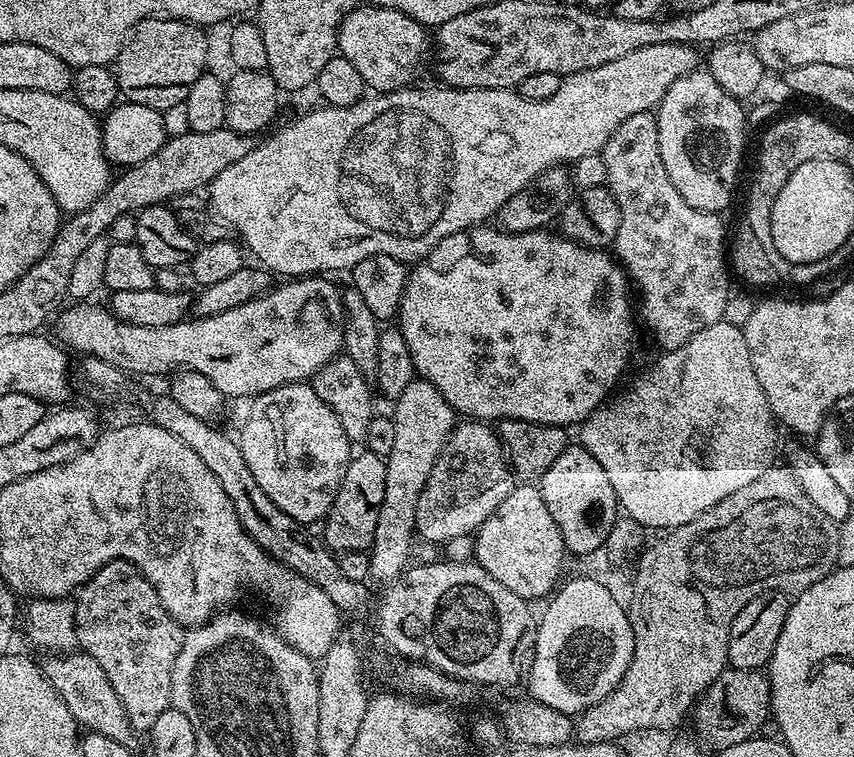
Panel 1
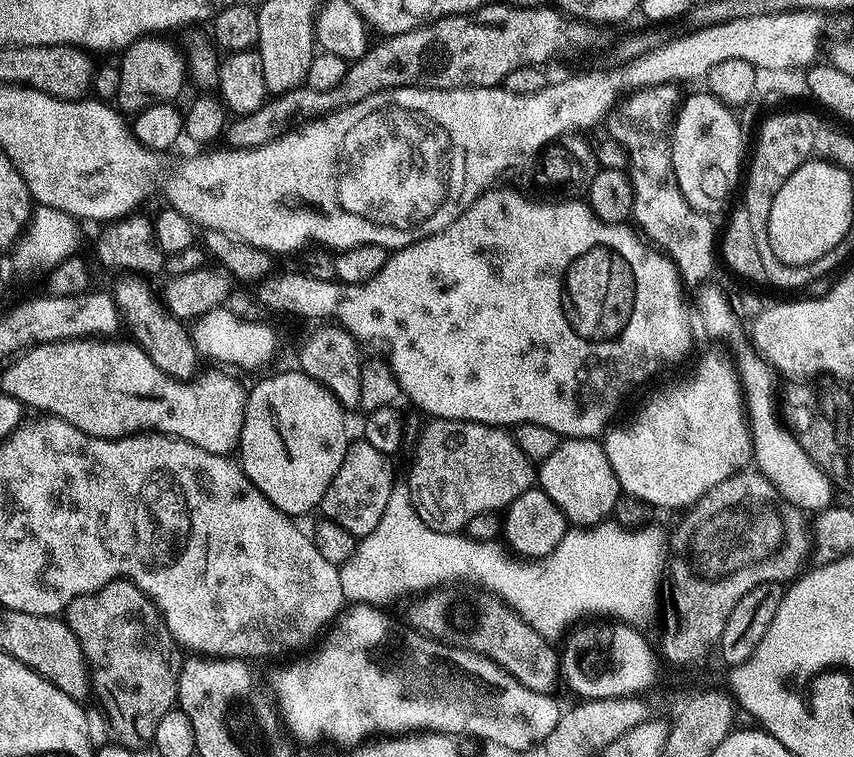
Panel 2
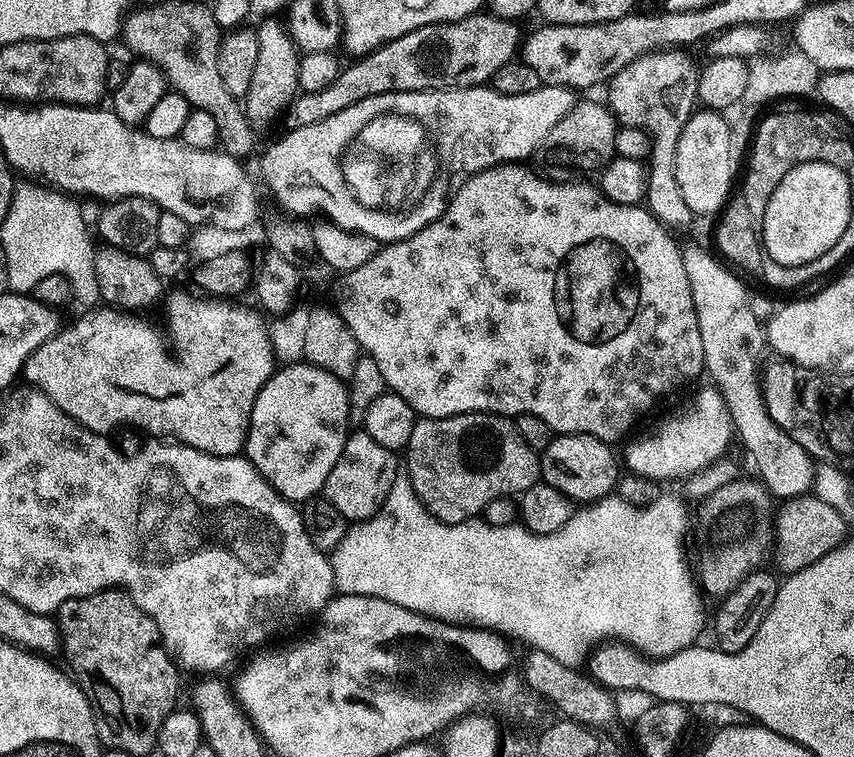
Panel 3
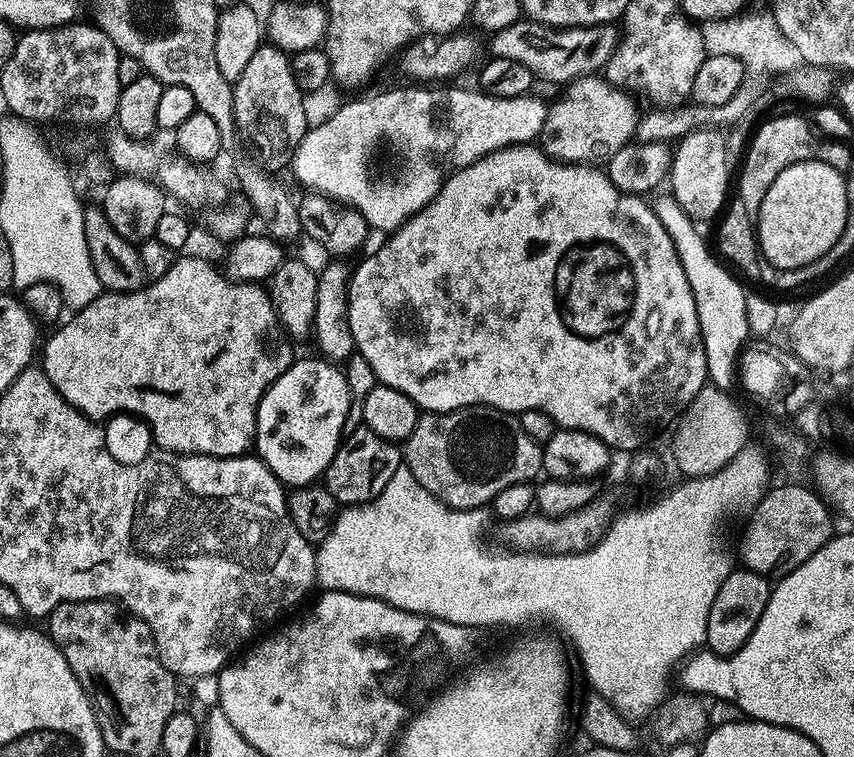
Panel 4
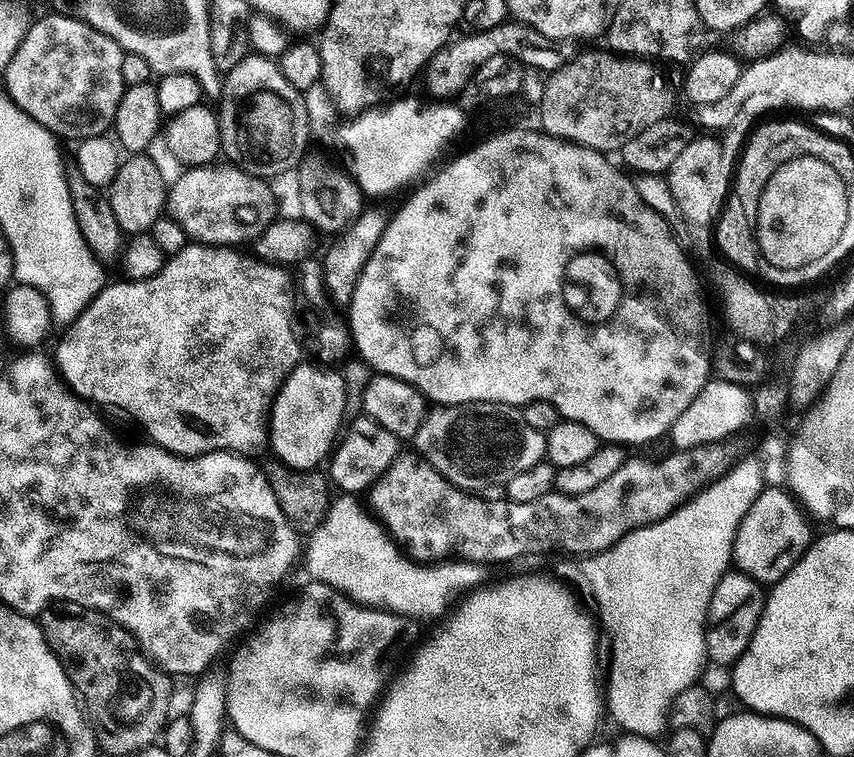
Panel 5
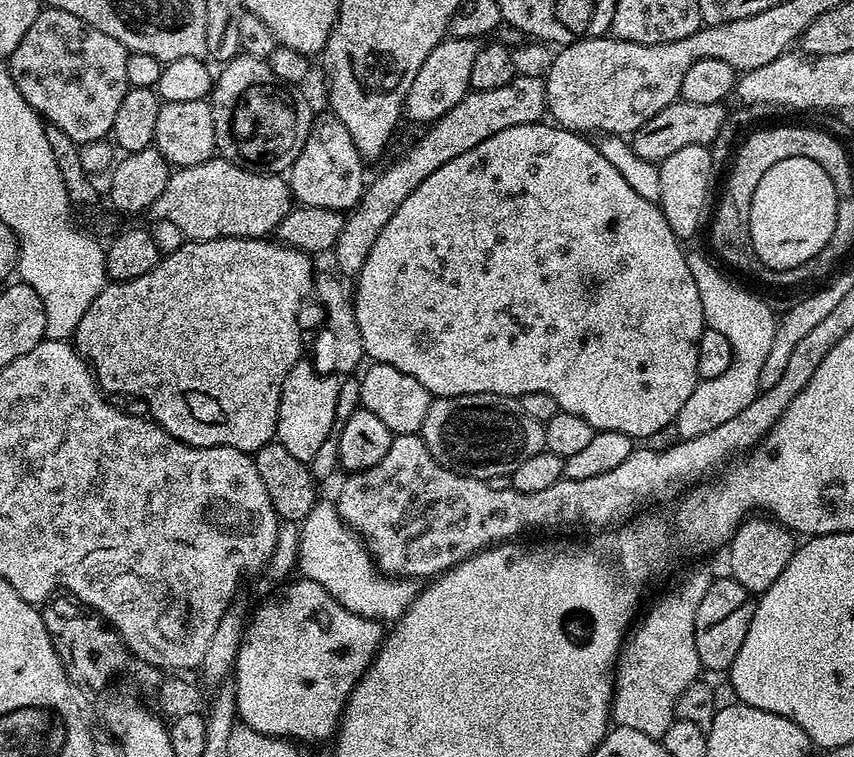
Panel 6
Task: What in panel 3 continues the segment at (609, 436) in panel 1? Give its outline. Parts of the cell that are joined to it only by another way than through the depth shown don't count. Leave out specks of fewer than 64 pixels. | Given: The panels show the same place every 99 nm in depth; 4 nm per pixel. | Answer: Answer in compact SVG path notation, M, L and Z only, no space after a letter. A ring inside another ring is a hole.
M704 388L692 400L692 405L685 412L664 420L657 426L656 432L636 440L622 456L623 463L628 463L627 471L634 476L642 476L648 480L665 482L678 480L684 482L710 468L725 455L728 443L734 440L732 418L728 406L719 388ZM724 452L724 453L723 453ZM625 460L625 461L624 461Z

